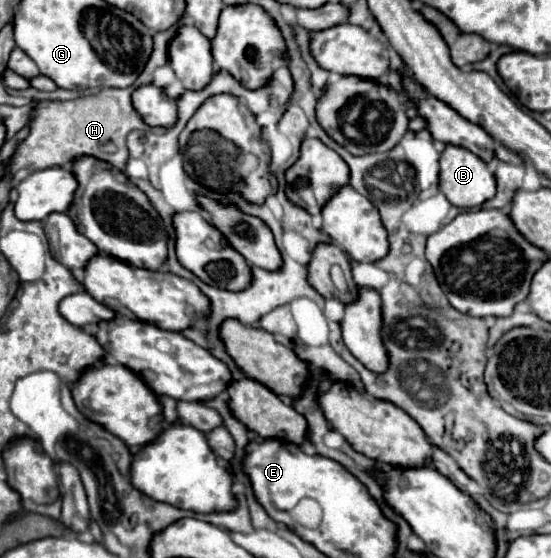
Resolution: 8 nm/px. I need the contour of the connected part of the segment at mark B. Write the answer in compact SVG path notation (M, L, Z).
M447 145L441 159L439 159L439 165L441 165L439 191L449 199L451 205L471 209L471 207L479 207L483 201L495 197L495 177L493 177L493 173L471 151L463 149L463 147Z

